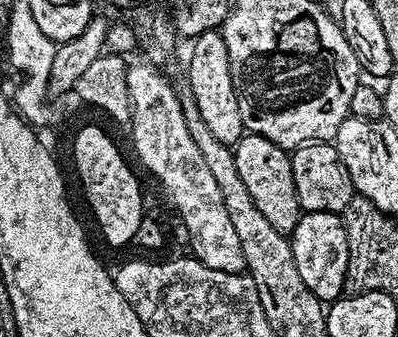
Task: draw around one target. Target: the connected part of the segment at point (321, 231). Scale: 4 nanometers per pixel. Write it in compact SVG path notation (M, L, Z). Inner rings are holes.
M330 210L303 212L300 213L299 222L289 237L293 248L293 260L297 260L297 272L301 272L305 288L309 288L309 292L313 292L313 296L317 296L324 304L334 302L344 293L347 284L347 265L351 255L344 219Z

